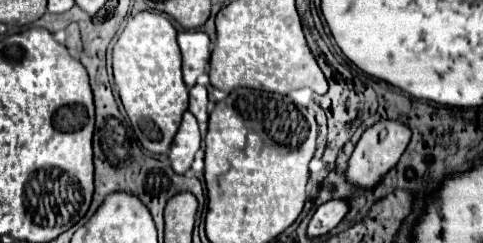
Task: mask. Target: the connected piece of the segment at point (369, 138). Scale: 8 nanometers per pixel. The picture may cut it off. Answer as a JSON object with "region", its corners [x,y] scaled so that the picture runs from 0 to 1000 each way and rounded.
{"region":[[[783,498],[770,523],[762,523],[749,547],[745,580],[737,588],[737,613],[720,663],[720,687],[716,687],[720,761],[745,786],[774,786],[791,753],[795,720],[828,663],[845,580],[849,580],[849,531],[828,498]]]}

